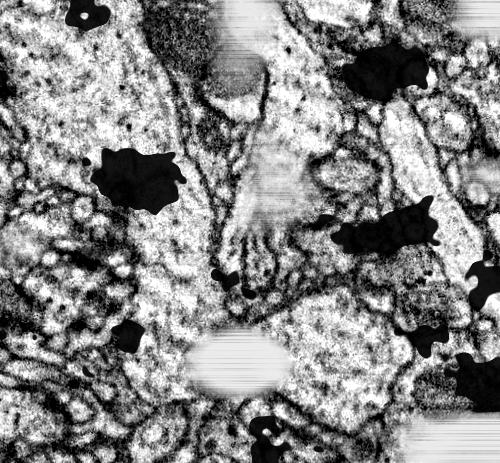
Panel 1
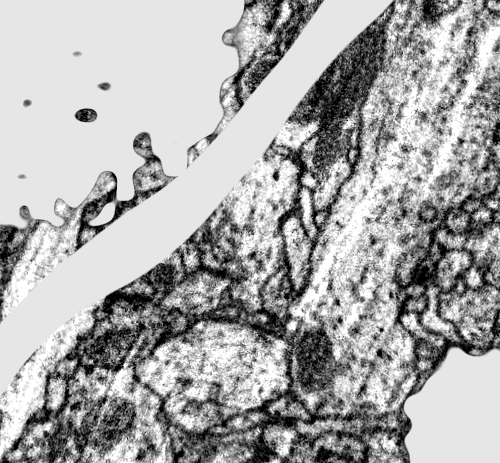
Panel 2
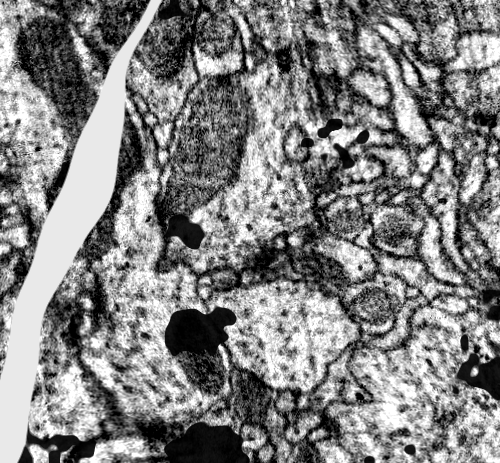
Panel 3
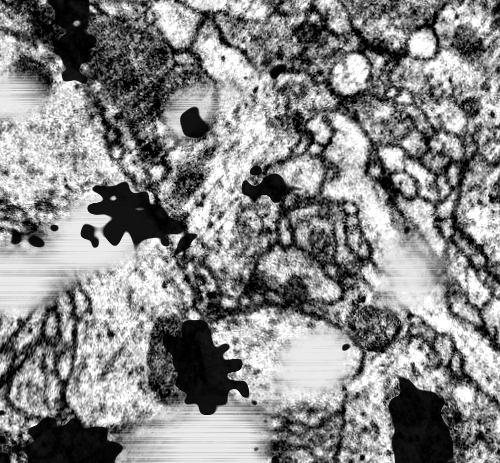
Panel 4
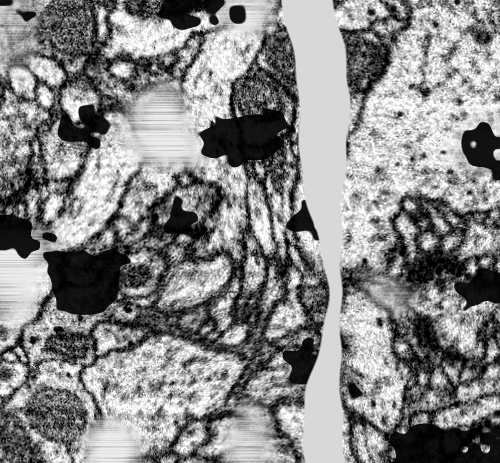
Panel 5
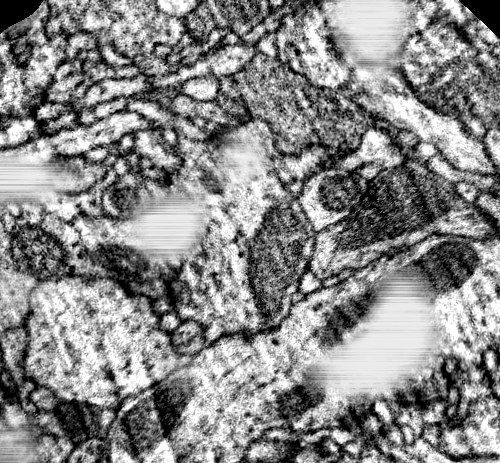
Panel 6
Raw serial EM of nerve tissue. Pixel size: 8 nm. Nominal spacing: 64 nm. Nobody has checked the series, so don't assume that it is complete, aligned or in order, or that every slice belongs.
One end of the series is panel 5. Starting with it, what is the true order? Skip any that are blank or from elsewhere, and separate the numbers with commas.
5, 1, 2, 4, 6, 3

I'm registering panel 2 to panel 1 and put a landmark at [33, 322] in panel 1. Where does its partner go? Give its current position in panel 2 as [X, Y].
[497, 333]

